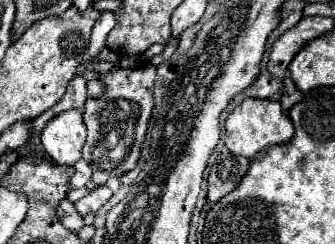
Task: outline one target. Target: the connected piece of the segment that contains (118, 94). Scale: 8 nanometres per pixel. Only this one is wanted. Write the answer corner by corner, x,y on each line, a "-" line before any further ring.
144,65
134,69
114,69
106,75
106,93
98,99
86,99
84,125
88,129
88,141
82,149
82,157
92,167
92,181
104,185
110,177
120,177
134,169
140,157
142,143
146,139
148,121
154,109
154,83
156,67

